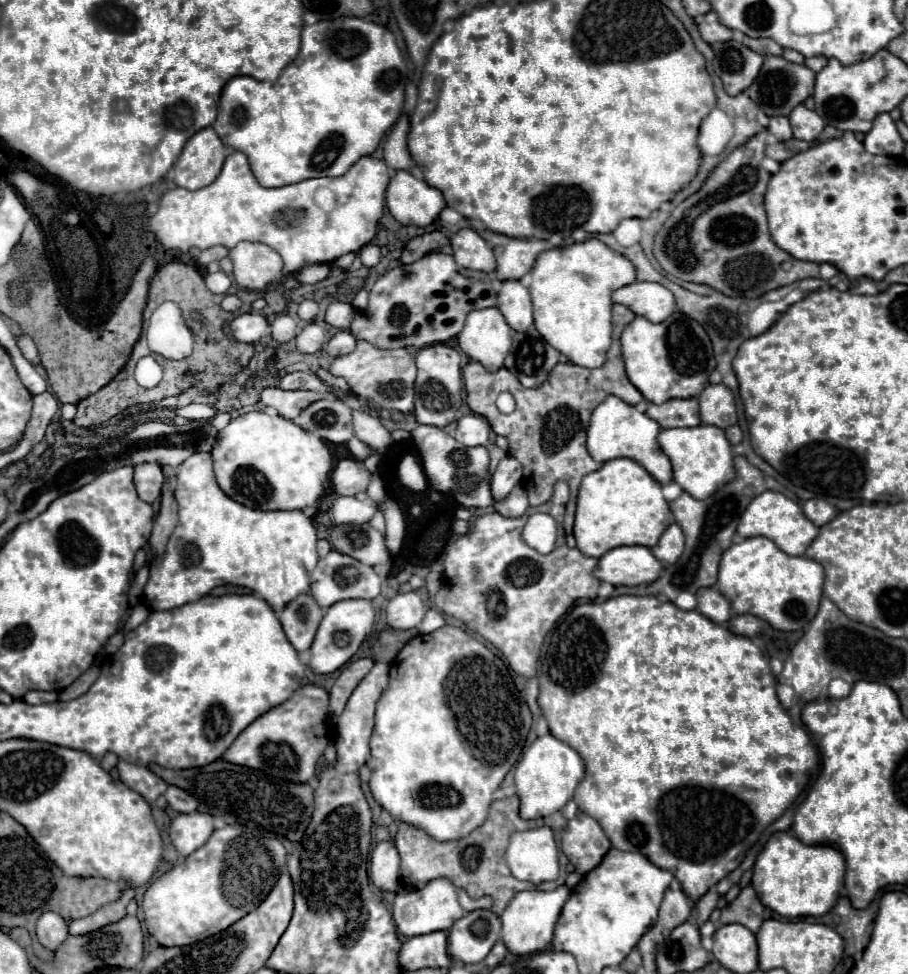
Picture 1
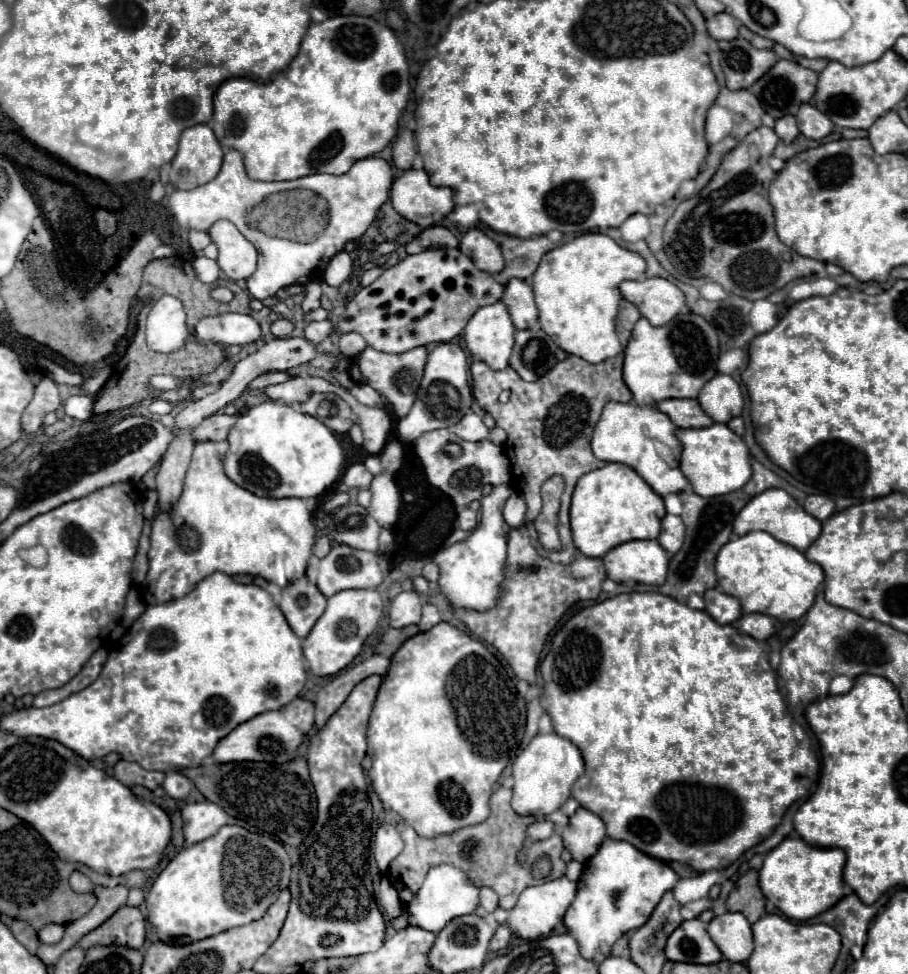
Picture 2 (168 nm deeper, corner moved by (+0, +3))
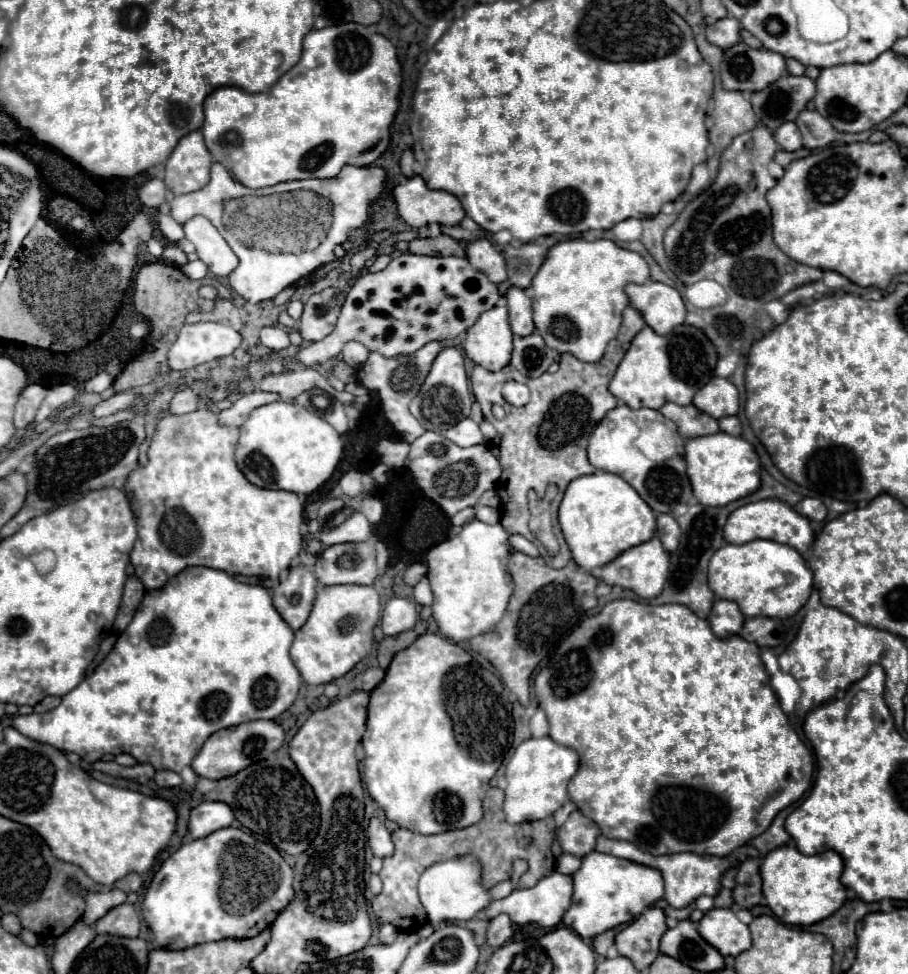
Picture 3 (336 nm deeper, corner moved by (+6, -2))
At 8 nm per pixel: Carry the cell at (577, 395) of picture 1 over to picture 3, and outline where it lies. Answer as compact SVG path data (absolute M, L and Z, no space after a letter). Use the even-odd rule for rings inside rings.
M627 307L623 313L623 325L619 329L619 335L609 343L607 353L603 355L601 361L597 361L599 365L585 363L585 361L579 361L577 357L573 357L571 353L563 353L561 361L559 361L559 371L543 373L541 377L535 377L535 379L517 373L517 369L509 367L509 365L497 373L487 371L481 365L475 365L475 369L471 373L471 387L483 409L483 415L497 429L497 437L493 441L491 451L503 467L503 473L497 481L495 491L501 501L501 525L505 527L505 531L509 535L527 531L527 491L533 489L537 493L537 497L543 497L549 483L555 483L559 489L557 499L553 503L553 521L555 521L555 535L559 539L561 549L557 555L549 557L549 563L553 567L565 567L571 561L571 551L569 551L569 547L561 535L561 529L557 525L557 519L555 519L557 505L563 497L563 491L567 489L567 485L573 479L577 479L581 475L597 473L597 469L587 459L587 441L589 441L589 435L593 433L593 429L597 427L597 423L603 419L603 415L607 411L611 411L613 407L617 407L617 401L609 393L607 385L609 385L619 361L623 359L625 351L629 349L633 337L643 327L645 327L643 317L633 307ZM509 379L523 381L529 385L531 401L525 407L513 407L501 397L501 387ZM495 403L507 411L507 417L503 421L495 419L491 413L491 407Z

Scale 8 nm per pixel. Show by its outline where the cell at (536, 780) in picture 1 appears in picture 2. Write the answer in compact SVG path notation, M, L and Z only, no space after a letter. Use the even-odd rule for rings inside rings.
M537 734L527 748L513 762L513 800L511 806L519 816L547 816L561 808L571 794L571 786L585 772L579 748L567 738L551 734Z

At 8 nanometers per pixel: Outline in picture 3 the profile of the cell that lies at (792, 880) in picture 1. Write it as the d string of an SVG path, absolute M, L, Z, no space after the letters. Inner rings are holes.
M783 845L765 855L761 863L763 895L771 911L787 925L813 925L831 917L845 901L847 889L841 885L843 861L837 851L803 855L797 847Z

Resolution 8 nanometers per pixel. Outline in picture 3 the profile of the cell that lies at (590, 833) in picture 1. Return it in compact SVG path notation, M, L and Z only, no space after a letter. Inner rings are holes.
M573 811L565 825L561 825L557 831L561 849L577 857L585 857L595 849L597 835L599 835L597 823L593 823L581 811Z

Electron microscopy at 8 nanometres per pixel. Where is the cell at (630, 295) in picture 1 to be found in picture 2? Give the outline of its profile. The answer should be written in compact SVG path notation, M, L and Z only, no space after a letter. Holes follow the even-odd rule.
M641 278L623 282L621 296L631 300L653 326L663 326L685 308L683 292L665 278Z

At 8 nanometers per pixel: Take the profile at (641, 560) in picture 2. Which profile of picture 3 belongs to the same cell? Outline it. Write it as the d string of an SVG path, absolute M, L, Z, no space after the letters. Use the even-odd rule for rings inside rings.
M653 537L647 543L641 543L637 547L627 549L617 559L613 559L605 567L601 567L599 573L601 573L601 579L607 585L619 585L623 589L633 591L641 599L653 599L661 593L661 589L665 585L665 579L669 575L669 553L663 549L661 541L657 537Z

